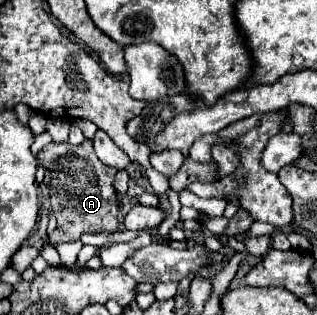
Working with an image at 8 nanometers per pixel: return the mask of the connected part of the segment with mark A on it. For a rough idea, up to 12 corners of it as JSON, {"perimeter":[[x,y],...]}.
{"perimeter":[[89,139],[49,143],[51,243],[117,231],[117,169]]}

